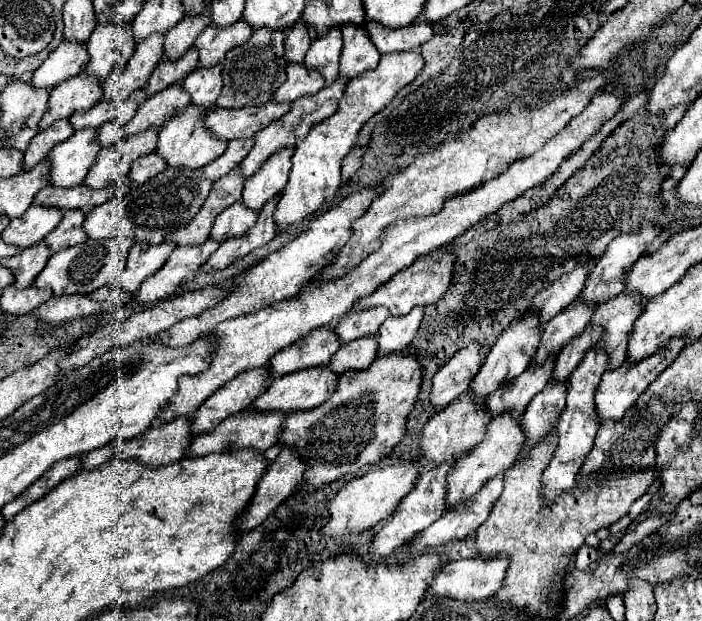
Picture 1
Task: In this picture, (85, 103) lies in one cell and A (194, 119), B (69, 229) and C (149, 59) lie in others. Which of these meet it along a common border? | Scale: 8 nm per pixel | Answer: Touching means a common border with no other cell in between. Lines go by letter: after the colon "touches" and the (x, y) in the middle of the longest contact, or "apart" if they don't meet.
A: apart
B: apart
C: touches (101, 92)

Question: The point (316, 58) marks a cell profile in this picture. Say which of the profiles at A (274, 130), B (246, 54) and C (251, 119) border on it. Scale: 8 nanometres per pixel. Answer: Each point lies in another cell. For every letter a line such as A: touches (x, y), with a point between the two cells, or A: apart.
A: touches (332, 82)
B: apart
C: apart

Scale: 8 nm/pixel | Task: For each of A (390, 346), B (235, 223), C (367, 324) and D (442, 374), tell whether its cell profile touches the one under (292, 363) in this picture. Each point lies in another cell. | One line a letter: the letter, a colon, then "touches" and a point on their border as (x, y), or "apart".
A: apart
B: apart
C: touches (336, 335)
D: apart

